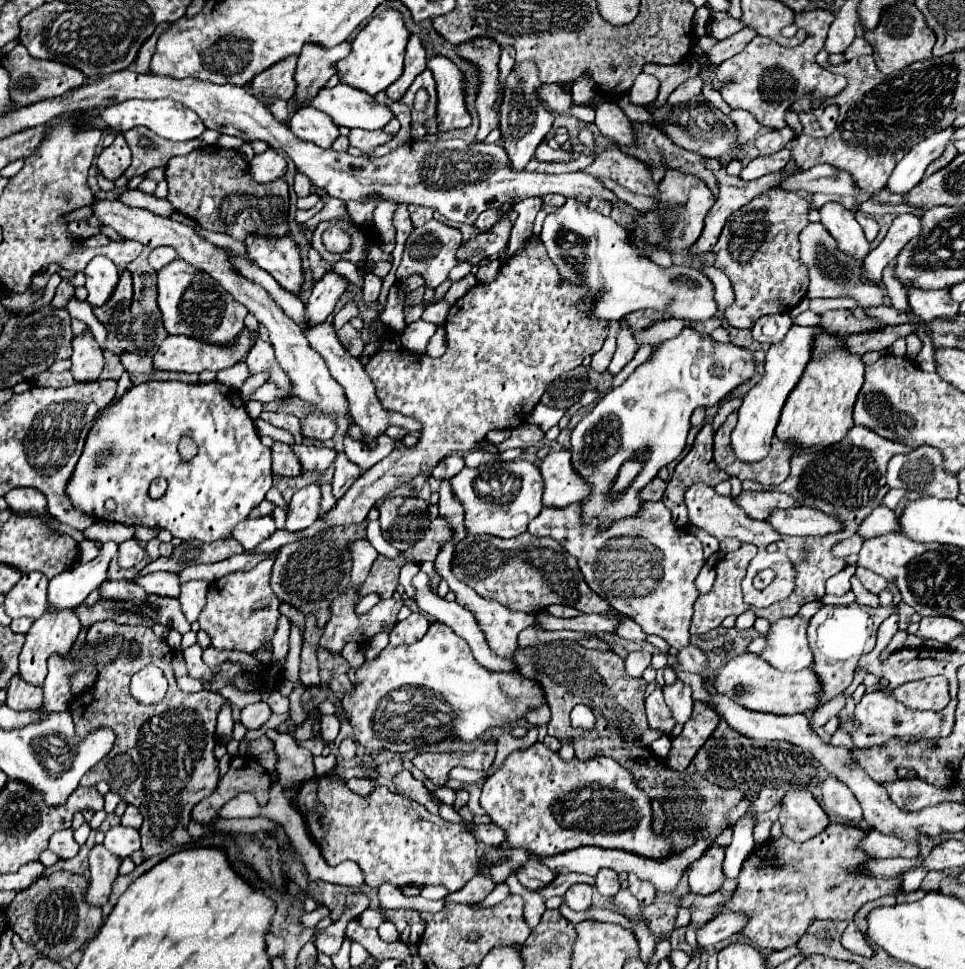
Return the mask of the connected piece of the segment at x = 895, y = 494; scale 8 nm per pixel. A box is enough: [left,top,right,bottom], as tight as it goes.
[882,489,909,510]

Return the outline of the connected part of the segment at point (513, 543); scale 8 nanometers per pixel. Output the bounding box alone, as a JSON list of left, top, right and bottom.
[451,532,611,614]

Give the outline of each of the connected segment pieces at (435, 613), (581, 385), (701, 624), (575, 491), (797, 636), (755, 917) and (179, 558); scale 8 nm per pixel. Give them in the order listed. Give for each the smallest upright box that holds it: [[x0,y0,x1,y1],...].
[[413,572,515,670],[541,364,613,408],[691,544,757,634],[539,448,593,506],[761,616,813,670],[727,824,901,950],[141,538,245,574]]

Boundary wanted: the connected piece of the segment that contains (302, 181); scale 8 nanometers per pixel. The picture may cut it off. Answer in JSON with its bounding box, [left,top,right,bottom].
[293,172,311,198]

